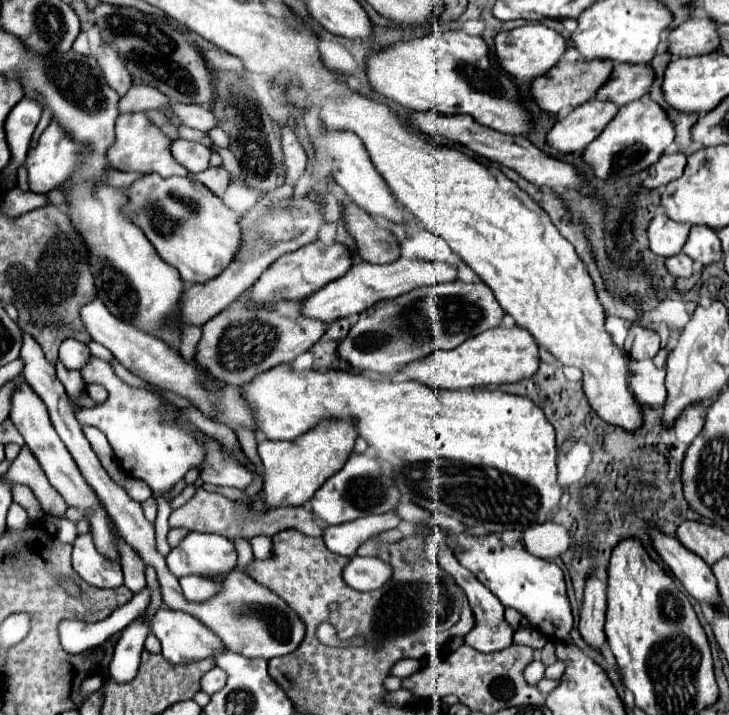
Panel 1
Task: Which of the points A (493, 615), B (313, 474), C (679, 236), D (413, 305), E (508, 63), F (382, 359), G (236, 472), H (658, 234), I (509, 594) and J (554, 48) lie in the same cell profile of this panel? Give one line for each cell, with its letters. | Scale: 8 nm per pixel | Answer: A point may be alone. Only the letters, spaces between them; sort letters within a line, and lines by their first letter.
A
B
C H
D F
E J
G
I

